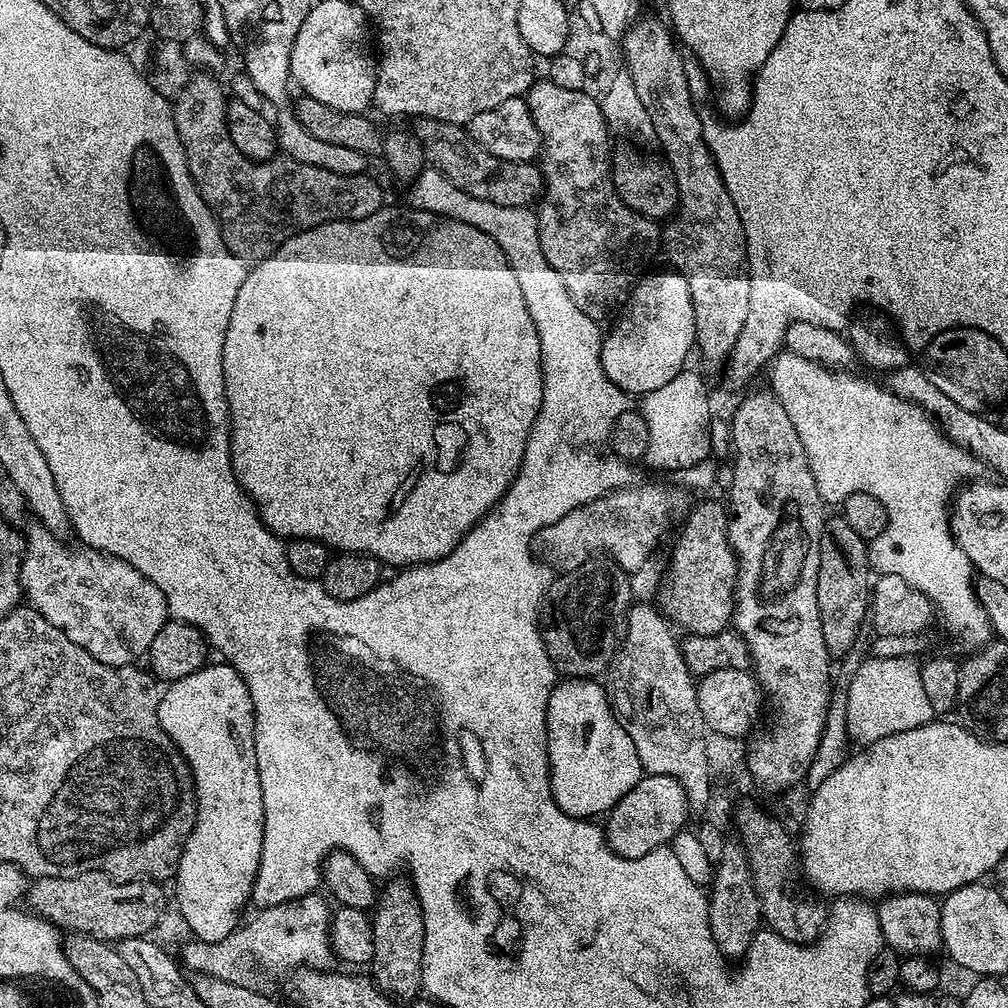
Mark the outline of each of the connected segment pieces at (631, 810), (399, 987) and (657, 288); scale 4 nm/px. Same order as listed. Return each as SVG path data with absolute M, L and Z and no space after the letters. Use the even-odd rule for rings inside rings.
M644 774L606 813L602 824L604 838L612 853L627 860L651 856L655 848L671 845L674 834L685 831L687 816L690 816L688 799L677 780L662 774Z
M392 878L387 881L388 884L379 889L377 898L376 898L376 906L371 909L370 915L372 918L372 937L374 938L374 954L372 955L372 962L370 965L370 976L374 981L377 988L380 989L381 992L387 992L389 996L401 1001L407 1002L413 997L417 995L421 991L422 985L420 979L422 978L422 944L424 943L424 918L420 911L420 900L416 897L416 893L412 887L411 879L404 878L404 880L396 880L400 878Z
M650 271L650 279L640 284L640 292L635 292L632 308L627 308L624 324L607 329L600 341L600 361L602 370L610 382L614 382L629 397L643 398L648 392L664 387L679 372L685 371L688 351L693 351L696 342L694 326L694 306L690 302L690 286L686 286L686 278L680 280L680 272Z

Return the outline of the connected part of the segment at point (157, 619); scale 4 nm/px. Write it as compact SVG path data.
M33 524L28 536L26 532L26 543L20 561L23 599L35 608L38 614L42 614L42 618L62 630L66 638L70 638L70 642L82 646L91 656L98 658L98 662L111 668L126 668L143 661L147 657L150 642L154 642L154 634L158 634L158 630L162 630L162 626L170 619L164 592L158 590L158 586L150 582L146 574L134 570L134 566L113 556L107 556L99 548L71 548L70 545L64 544L68 542L56 536L43 524Z

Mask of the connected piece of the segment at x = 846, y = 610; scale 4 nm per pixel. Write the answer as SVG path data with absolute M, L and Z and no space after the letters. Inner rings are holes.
M840 514L829 515L822 526L820 561L818 562L818 610L822 618L822 638L826 638L826 650L829 657L846 655L855 646L856 639L860 636L860 627L866 624L870 616L870 565L868 544Z

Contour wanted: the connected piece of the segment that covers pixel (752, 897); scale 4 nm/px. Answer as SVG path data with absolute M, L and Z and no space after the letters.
M726 842L722 846L722 858L714 866L708 896L708 925L718 950L726 958L747 956L750 942L761 931L760 899L752 881L748 859L739 843Z

